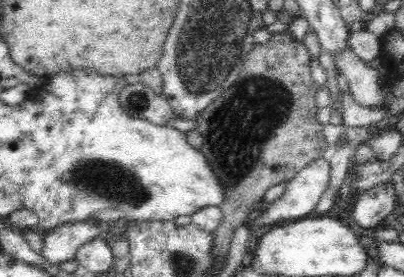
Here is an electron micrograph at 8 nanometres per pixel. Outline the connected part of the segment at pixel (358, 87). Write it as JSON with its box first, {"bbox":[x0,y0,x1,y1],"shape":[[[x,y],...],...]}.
{"bbox":[335,47,386,109],"shape":[[[349,47],[336,56],[335,64],[336,69],[346,77],[350,93],[358,105],[370,109],[385,108],[386,97],[376,70],[368,68]]]}

